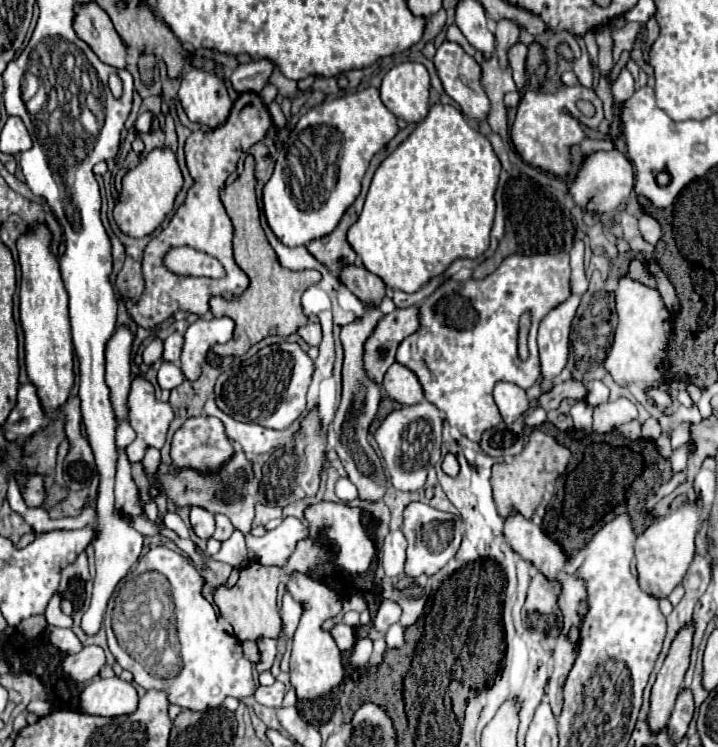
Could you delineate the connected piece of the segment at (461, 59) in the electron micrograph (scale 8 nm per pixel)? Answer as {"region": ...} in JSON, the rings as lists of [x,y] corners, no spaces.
{"region":[[[445,40],[437,48],[437,54],[435,54],[433,62],[435,62],[437,74],[443,82],[445,92],[461,106],[463,114],[473,122],[483,122],[487,118],[487,112],[489,112],[489,98],[487,98],[487,94],[483,90],[483,84],[481,84],[481,66],[477,64],[477,60],[473,56],[469,56],[459,44],[453,44],[453,42]]]}

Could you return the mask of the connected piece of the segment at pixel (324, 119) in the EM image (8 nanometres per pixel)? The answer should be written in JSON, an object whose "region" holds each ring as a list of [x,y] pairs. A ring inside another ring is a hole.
{"region":[[[365,88],[343,98],[335,98],[317,108],[311,108],[299,118],[291,130],[285,146],[275,160],[275,172],[263,188],[263,210],[273,234],[285,246],[307,246],[311,240],[319,240],[333,232],[345,210],[357,200],[361,192],[361,180],[369,168],[371,158],[399,132],[397,116],[385,108],[377,88]]]}

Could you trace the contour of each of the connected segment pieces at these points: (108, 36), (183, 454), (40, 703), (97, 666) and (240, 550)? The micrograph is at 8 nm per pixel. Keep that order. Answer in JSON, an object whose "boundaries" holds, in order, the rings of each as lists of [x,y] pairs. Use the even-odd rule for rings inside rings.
{"boundaries":[[[[77,4],[73,18],[73,30],[77,36],[89,44],[89,48],[99,56],[101,62],[125,68],[125,54],[127,48],[119,34],[113,28],[107,12],[99,8],[99,4]]],[[[195,416],[185,420],[185,424],[173,434],[171,440],[171,460],[175,468],[193,468],[205,476],[211,476],[213,472],[219,472],[235,454],[235,448],[231,446],[225,426],[219,418],[213,416]]],[[[31,700],[27,712],[35,712],[37,716],[47,716],[53,712],[53,704],[49,700]]],[[[85,646],[81,652],[71,654],[63,660],[63,670],[75,682],[93,680],[105,666],[105,652],[101,646]]],[[[235,530],[235,542],[221,542],[221,548],[217,554],[211,554],[207,558],[211,560],[221,560],[231,564],[233,568],[241,568],[247,564],[249,556],[247,556],[247,548],[245,548],[245,540],[243,540],[243,532]]]]}

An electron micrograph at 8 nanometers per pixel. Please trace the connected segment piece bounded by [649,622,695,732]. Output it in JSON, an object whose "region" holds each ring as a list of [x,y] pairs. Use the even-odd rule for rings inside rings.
{"region":[[[685,624],[681,632],[677,632],[669,654],[657,674],[657,680],[653,684],[651,694],[651,710],[649,710],[649,726],[651,730],[659,730],[667,724],[669,714],[673,710],[675,698],[681,690],[683,676],[689,668],[689,656],[691,656],[691,642],[693,642],[695,624]]]}

